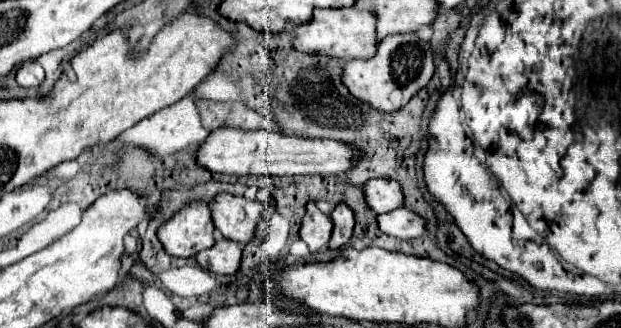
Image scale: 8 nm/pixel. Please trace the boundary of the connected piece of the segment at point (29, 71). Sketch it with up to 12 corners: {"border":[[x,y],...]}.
{"border":[[28,61],[16,71],[22,87],[40,87],[44,69],[38,61]]}

